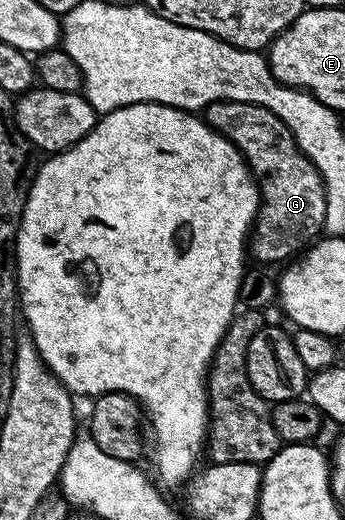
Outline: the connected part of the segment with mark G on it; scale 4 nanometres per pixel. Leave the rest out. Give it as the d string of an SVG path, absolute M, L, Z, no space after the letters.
M213 101L204 110L206 124L230 140L239 151L255 178L260 179L260 204L254 228L248 238L248 253L255 262L274 267L277 261L289 262L297 258L323 232L326 223L326 188L320 179L320 171L300 151L292 131L268 107L260 107L243 101Z

